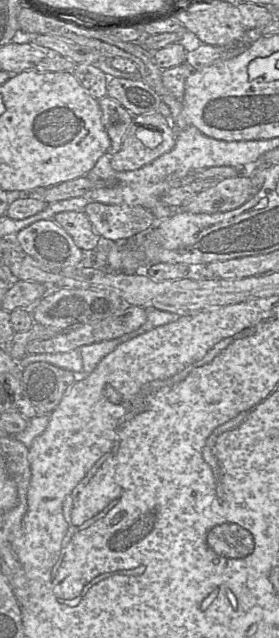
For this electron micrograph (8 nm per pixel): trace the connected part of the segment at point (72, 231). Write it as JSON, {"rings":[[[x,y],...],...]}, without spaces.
{"rings":[[[63,211],[57,213],[53,220],[73,239],[78,248],[91,251],[100,242],[100,236],[94,230],[84,211]]]}

